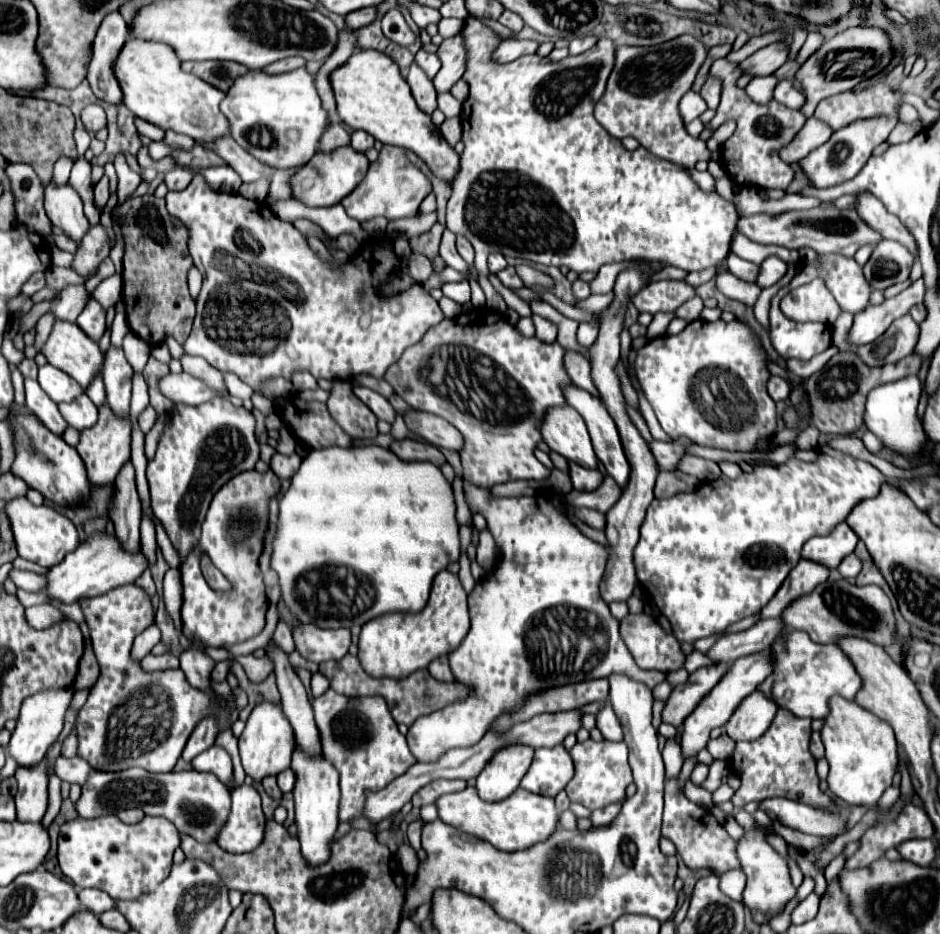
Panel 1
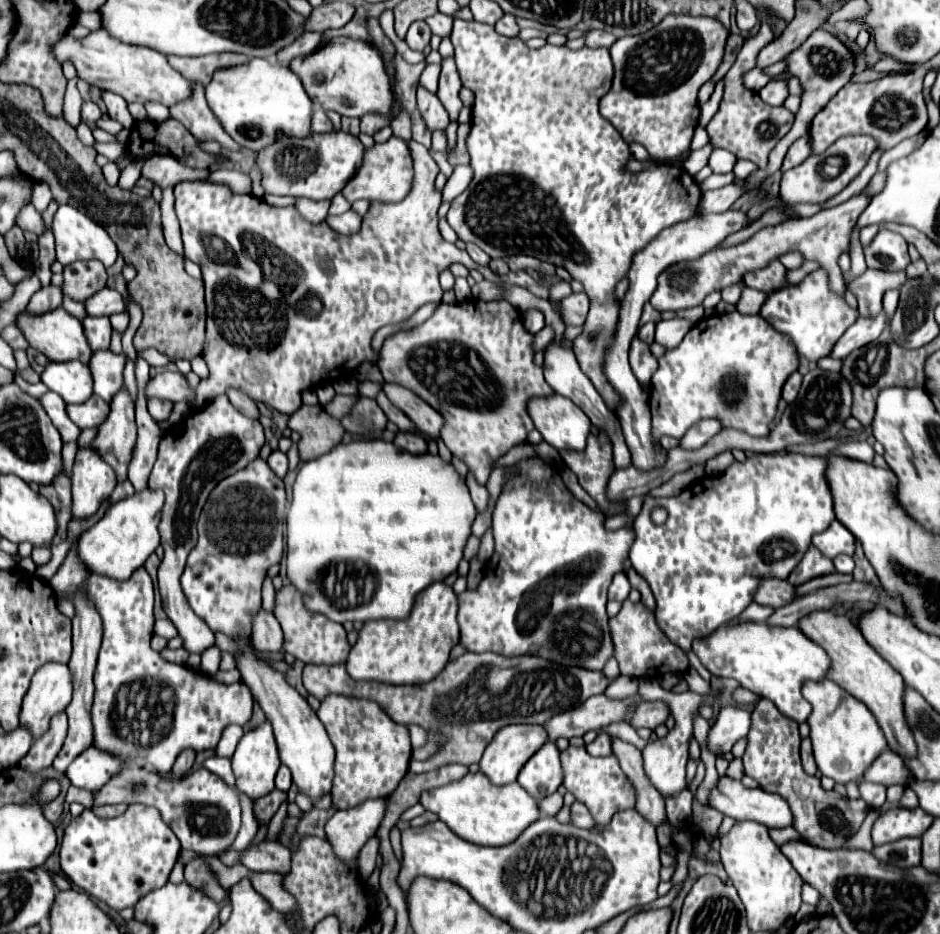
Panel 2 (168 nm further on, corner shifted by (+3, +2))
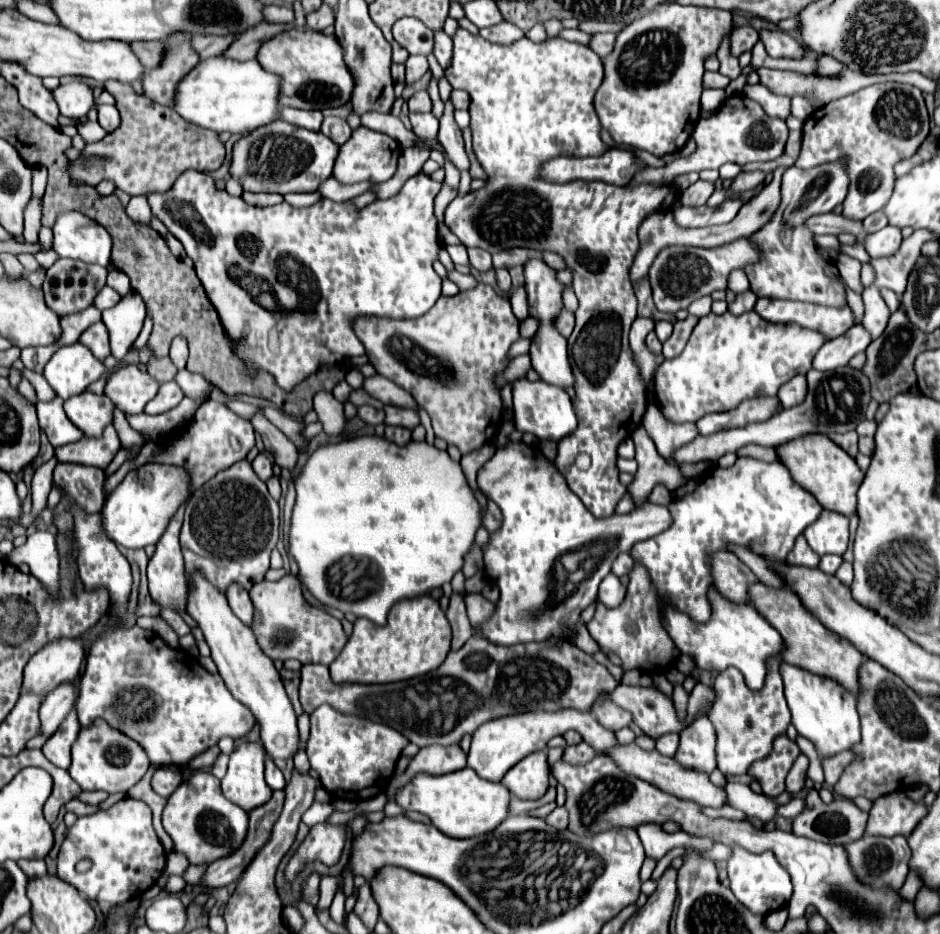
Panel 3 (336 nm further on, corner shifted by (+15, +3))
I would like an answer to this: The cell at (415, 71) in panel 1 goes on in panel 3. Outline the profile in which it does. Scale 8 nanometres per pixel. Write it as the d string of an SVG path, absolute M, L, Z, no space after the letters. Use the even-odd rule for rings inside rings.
M410 112L410 122L420 138L436 138L438 118L432 112Z

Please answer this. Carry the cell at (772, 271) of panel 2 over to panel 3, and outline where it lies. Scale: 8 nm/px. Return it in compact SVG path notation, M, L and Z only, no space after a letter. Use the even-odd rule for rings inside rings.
M844 158L836 162L826 162L816 168L800 170L790 166L782 174L782 202L772 220L760 228L752 236L756 244L760 244L760 262L744 268L750 290L756 296L784 298L784 300L800 300L812 304L828 304L828 306L844 306L844 282L830 280L824 276L824 266L828 264L816 254L812 244L812 232L802 226L802 222L812 214L830 212L834 206L842 204L848 190L848 172L844 168Z

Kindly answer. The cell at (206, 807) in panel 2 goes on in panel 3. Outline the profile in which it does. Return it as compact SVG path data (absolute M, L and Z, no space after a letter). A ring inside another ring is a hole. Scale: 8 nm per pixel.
M196 770L190 774L190 780L182 782L164 804L162 824L174 840L174 848L184 852L190 864L202 864L228 856L242 844L248 830L248 814L240 806L226 800L218 778L210 772Z

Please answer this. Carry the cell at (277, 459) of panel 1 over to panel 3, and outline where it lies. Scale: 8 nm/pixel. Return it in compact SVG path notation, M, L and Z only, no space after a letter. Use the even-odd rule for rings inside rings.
M258 454L258 456L254 458L252 466L254 466L254 472L258 474L260 480L266 482L266 480L272 476L272 462L270 462L270 458L268 458L266 454Z

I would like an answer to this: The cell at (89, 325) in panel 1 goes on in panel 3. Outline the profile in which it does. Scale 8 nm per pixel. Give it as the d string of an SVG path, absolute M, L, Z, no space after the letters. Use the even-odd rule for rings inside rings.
M94 322L92 326L88 326L88 328L82 332L82 336L80 336L78 342L84 344L86 348L90 348L90 352L92 352L96 358L100 358L100 360L104 360L104 358L110 354L108 332L106 332L106 326L104 326L102 322Z

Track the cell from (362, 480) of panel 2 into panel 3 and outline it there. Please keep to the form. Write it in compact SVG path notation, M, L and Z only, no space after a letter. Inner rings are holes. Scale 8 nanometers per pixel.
M360 436L352 440L344 440L338 444L326 444L314 450L300 470L300 474L294 478L294 488L296 488L296 504L292 510L290 518L290 536L288 536L288 556L294 558L298 564L298 578L306 586L306 590L324 606L336 608L344 614L352 612L358 618L368 618L376 624L386 624L388 610L404 598L420 596L430 592L432 588L442 586L444 582L450 582L454 572L462 568L464 554L470 550L474 542L474 534L480 526L480 504L476 502L464 474L458 462L452 462L448 452L438 450L436 446L430 446L426 442L410 442L406 446L396 446L384 438L378 436Z

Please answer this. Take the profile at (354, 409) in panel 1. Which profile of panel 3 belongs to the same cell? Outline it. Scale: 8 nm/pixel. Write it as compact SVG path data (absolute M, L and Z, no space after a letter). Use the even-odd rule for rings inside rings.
M360 406L360 408L358 408L358 418L364 420L366 424L376 426L376 424L384 422L384 412L382 412L382 410L376 410L376 408L372 408L372 406Z

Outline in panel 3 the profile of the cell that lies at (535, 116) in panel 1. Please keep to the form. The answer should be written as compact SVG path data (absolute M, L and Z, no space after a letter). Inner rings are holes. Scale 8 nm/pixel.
M458 28L456 34L452 36L452 42L454 42L454 52L452 52L452 64L446 68L446 78L448 82L452 84L452 88L460 88L460 90L466 90L470 94L470 128L472 128L472 142L474 142L474 154L480 162L480 166L484 168L486 172L486 186L482 186L480 190L472 190L468 194L458 194L446 208L446 214L444 214L444 224L460 238L460 242L466 246L466 248L482 248L490 254L496 254L496 252L502 252L504 248L532 248L532 250L538 250L538 252L554 252L558 256L564 258L566 262L566 268L572 270L572 288L576 292L576 298L578 298L578 310L576 310L576 326L574 326L574 332L570 334L568 338L568 360L570 360L570 366L572 366L572 372L576 376L576 396L574 396L574 410L576 410L576 416L578 416L578 428L572 436L566 436L564 440L558 442L558 456L556 456L556 468L560 470L560 474L566 478L568 482L568 488L582 500L582 504L596 516L596 518L608 518L614 514L616 510L616 504L620 502L620 498L624 496L626 492L626 486L620 484L618 480L618 468L616 468L616 448L618 444L632 436L632 432L638 428L642 416L644 416L644 408L646 408L646 394L644 394L644 384L638 376L638 368L636 364L632 362L632 352L628 348L628 330L630 330L630 324L634 322L636 318L636 296L634 296L634 290L632 290L632 284L628 280L628 268L632 266L632 260L638 252L638 228L640 224L652 216L652 212L662 212L662 210L670 210L676 202L676 188L672 184L666 184L666 182L650 182L650 184L638 184L638 186L614 186L614 184L606 184L606 182L600 182L600 180L572 180L572 182L566 182L566 184L554 184L554 182L548 182L542 178L540 174L540 168L544 162L552 160L552 158L560 158L560 156L568 156L568 158L584 158L584 156L602 156L606 150L608 150L608 144L604 144L604 140L600 138L600 120L596 116L596 110L594 110L594 94L598 90L598 86L602 84L602 78L604 78L604 70L602 70L602 60L600 56L596 56L588 46L582 46L582 44L576 44L576 42L568 42L568 40L562 40L562 38L546 38L544 42L540 44L534 44L532 40L528 38L522 38L514 44L492 44L488 40L484 40L482 36L474 36L470 34L468 30L464 28ZM580 454L588 454L590 456L590 466L586 470L578 468L576 464L576 458Z

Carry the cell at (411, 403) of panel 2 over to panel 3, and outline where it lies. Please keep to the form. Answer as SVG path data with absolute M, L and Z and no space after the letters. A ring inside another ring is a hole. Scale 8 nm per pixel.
M370 376L364 380L364 390L384 402L384 404L392 404L392 406L400 406L400 408L412 408L414 412L418 412L418 404L416 400L412 400L412 394L410 392L404 392L404 388L400 388L398 384L390 382L388 378L384 376Z

